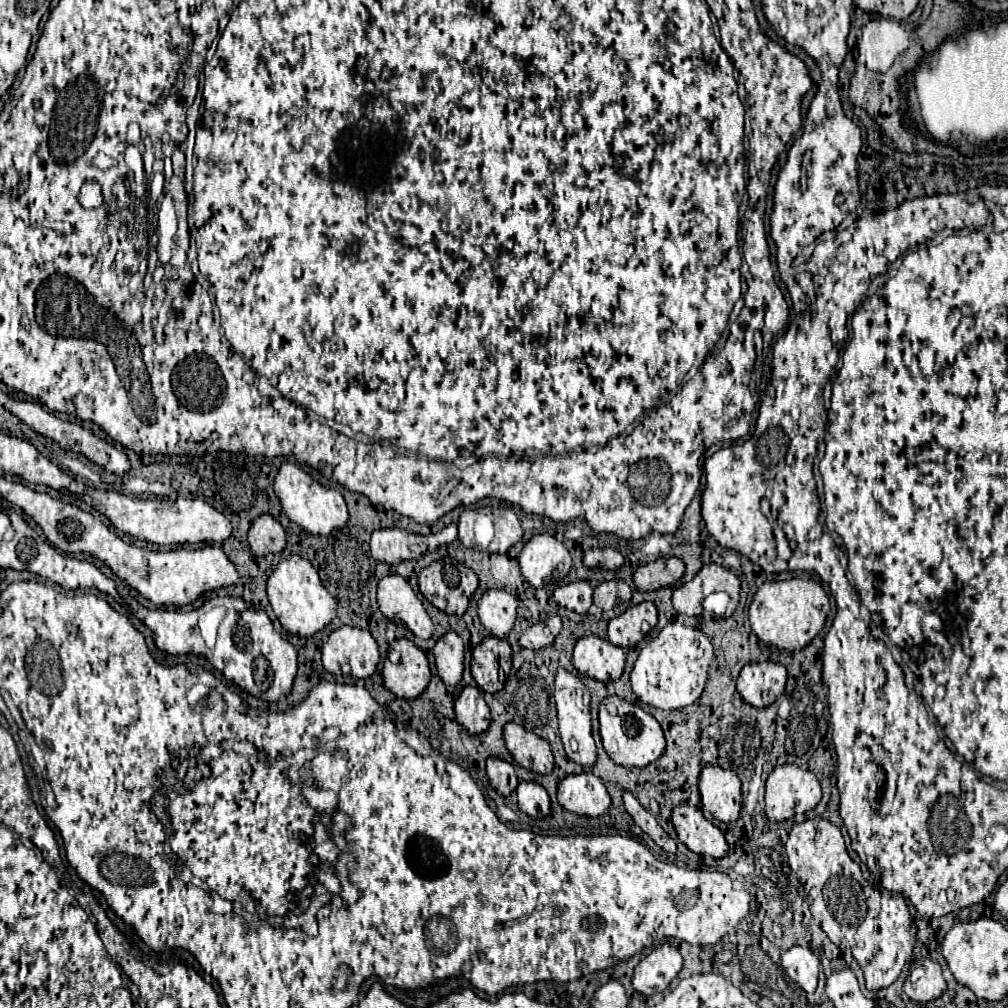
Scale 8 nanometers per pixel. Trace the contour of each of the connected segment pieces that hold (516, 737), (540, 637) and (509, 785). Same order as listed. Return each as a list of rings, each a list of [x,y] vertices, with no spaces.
[[[505,725],[505,745],[511,751],[513,759],[527,771],[541,775],[549,775],[553,771],[553,753],[549,743],[523,729],[521,725]]]
[[[537,623],[537,625],[531,625],[519,639],[521,647],[525,649],[545,649],[547,645],[553,643],[553,635],[551,631],[545,627],[545,623]]]
[[[497,757],[487,759],[487,777],[489,777],[489,783],[493,785],[493,789],[503,797],[509,797],[519,785],[513,765],[503,759],[497,759]]]

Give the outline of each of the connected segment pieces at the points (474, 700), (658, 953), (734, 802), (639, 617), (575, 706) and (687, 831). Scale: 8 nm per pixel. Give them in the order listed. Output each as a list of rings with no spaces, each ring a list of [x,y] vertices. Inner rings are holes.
[[[465,687],[461,695],[455,701],[455,715],[459,725],[469,733],[469,735],[479,735],[487,731],[491,723],[491,713],[489,705],[485,703],[483,691],[475,687]]]
[[[663,943],[653,949],[637,967],[633,975],[633,987],[641,995],[649,997],[653,993],[665,991],[669,983],[679,975],[683,967],[683,957],[677,947]]]
[[[709,765],[699,775],[703,809],[717,821],[735,823],[741,813],[741,781],[735,771]]]
[[[649,601],[633,605],[625,613],[613,617],[609,621],[609,641],[621,649],[635,647],[643,639],[643,621],[651,623],[651,627],[657,625],[657,609]]]
[[[561,669],[555,677],[555,701],[557,701],[557,717],[559,717],[559,733],[565,747],[565,753],[571,761],[591,767],[597,761],[597,747],[591,735],[591,711],[589,711],[589,691],[583,681],[569,671]]]
[[[679,805],[673,809],[671,817],[679,841],[685,843],[697,855],[709,855],[713,859],[721,859],[729,851],[729,843],[721,829],[709,823],[697,807]]]

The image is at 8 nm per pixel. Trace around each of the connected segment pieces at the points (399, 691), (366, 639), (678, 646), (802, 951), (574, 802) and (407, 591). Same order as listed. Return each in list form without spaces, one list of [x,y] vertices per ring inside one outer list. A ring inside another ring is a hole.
[[[407,639],[393,641],[391,651],[397,651],[401,659],[399,663],[391,663],[389,659],[385,659],[383,667],[385,689],[397,697],[413,701],[425,691],[431,679],[427,655]]]
[[[341,627],[329,635],[329,641],[323,645],[323,665],[329,673],[337,675],[341,671],[343,663],[351,665],[351,675],[357,679],[367,679],[375,673],[379,665],[379,647],[377,641],[371,637],[369,631],[357,629],[357,627]]]
[[[669,623],[653,641],[647,643],[647,647],[641,649],[631,673],[633,693],[639,701],[657,709],[671,711],[693,705],[703,693],[711,661],[713,645],[703,631],[679,623]]]
[[[791,947],[781,955],[781,967],[789,975],[791,981],[795,981],[797,987],[801,987],[807,993],[813,993],[817,989],[817,975],[819,975],[819,959],[809,947]]]
[[[593,773],[569,775],[559,781],[559,803],[581,817],[601,817],[611,807],[611,797],[599,777]]]
[[[387,575],[379,581],[377,601],[381,613],[395,621],[403,623],[413,631],[419,639],[431,639],[435,627],[421,603],[421,599],[413,593],[409,583],[399,575]]]

